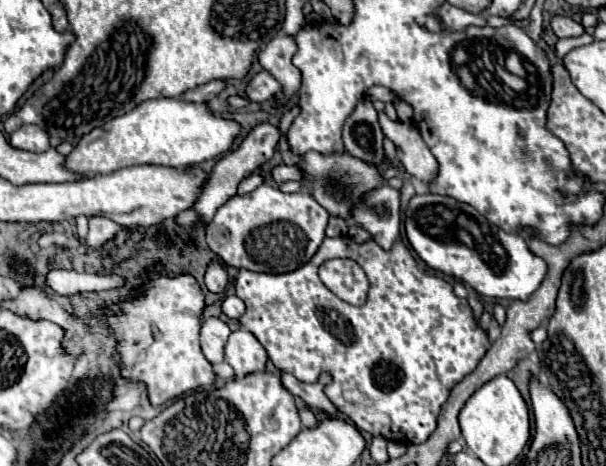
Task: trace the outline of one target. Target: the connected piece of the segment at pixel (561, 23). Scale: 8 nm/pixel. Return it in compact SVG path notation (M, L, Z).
M566 16L552 18L552 30L558 38L572 38L572 36L582 36L584 34L582 24L578 24L578 22L574 22L572 18L566 18Z

